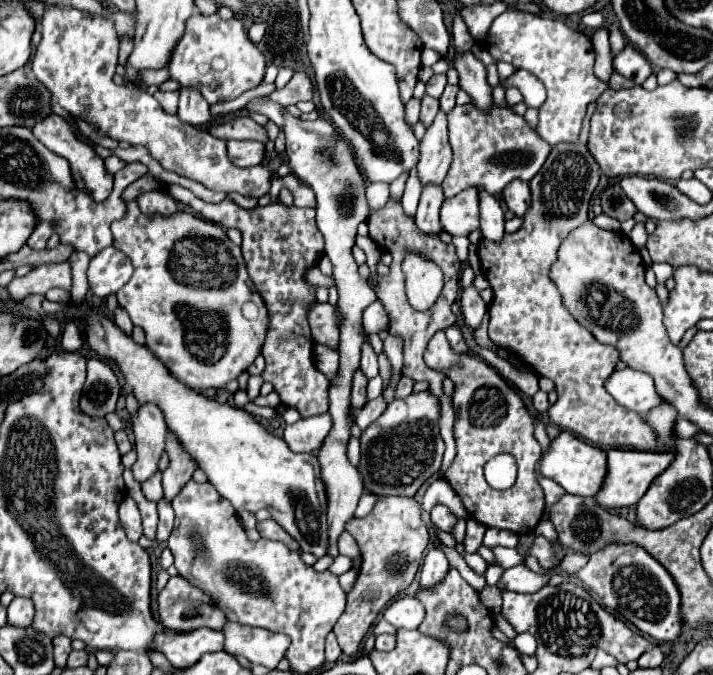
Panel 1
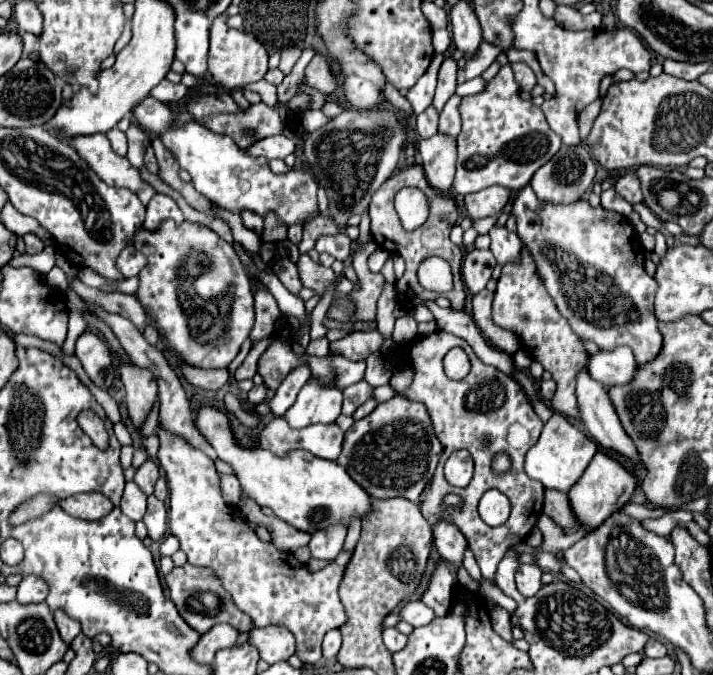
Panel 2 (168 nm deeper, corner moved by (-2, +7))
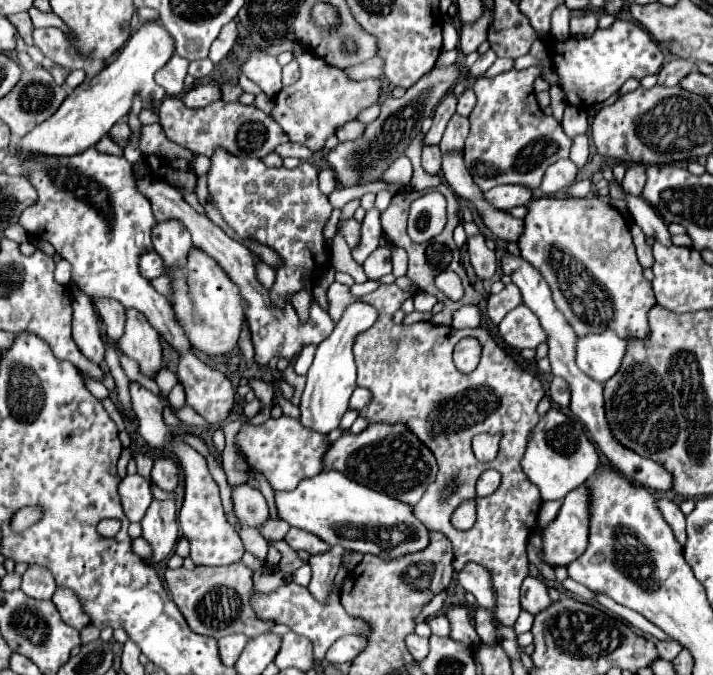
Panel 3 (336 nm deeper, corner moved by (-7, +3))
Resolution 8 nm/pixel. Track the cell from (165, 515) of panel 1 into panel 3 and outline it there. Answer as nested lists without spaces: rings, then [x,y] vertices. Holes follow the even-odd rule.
[[[160,457],[160,459],[154,461],[152,479],[154,479],[154,483],[156,483],[160,489],[172,493],[172,491],[176,489],[176,485],[178,485],[178,473],[180,473],[180,471],[178,471],[178,465],[176,465],[172,459]]]

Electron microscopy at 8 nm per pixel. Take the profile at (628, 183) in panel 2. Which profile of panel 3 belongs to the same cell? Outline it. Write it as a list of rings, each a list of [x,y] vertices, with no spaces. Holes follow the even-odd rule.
[[[630,165],[626,169],[626,177],[622,181],[624,191],[634,197],[640,197],[644,185],[646,185],[646,167],[644,165]]]

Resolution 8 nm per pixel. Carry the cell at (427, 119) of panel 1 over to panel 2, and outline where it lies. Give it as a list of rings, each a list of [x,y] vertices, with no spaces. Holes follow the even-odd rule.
[[[429,107],[417,115],[417,133],[421,139],[427,139],[427,137],[433,137],[435,133],[439,133],[437,119],[439,119],[439,115],[433,107]]]

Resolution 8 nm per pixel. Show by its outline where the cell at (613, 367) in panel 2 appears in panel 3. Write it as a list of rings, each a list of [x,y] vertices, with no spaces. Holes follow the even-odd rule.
[[[604,331],[604,333],[598,333],[598,335],[588,335],[588,337],[580,337],[578,343],[576,343],[576,363],[578,367],[588,375],[592,377],[594,381],[600,381],[600,383],[606,383],[608,377],[614,377],[622,365],[622,359],[626,355],[626,341],[620,339],[616,333],[612,331]]]

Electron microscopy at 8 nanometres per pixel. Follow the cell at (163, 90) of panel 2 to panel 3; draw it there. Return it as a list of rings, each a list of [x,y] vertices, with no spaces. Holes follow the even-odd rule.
[[[172,55],[172,59],[156,73],[156,83],[164,87],[168,97],[180,97],[184,93],[186,71],[188,71],[188,61]]]

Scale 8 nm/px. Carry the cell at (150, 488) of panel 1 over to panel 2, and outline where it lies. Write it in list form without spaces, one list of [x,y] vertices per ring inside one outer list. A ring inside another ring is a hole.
[[[147,459],[137,471],[135,471],[135,483],[147,493],[147,495],[151,495],[153,493],[153,485],[155,485],[155,481],[159,479],[159,465],[157,465],[157,461],[153,461],[153,459]]]

